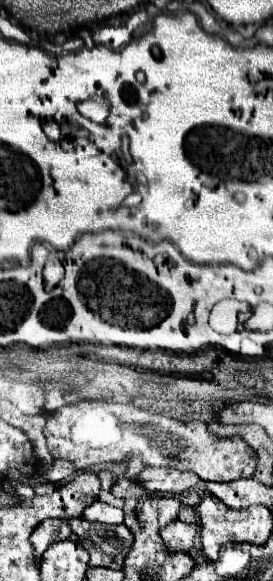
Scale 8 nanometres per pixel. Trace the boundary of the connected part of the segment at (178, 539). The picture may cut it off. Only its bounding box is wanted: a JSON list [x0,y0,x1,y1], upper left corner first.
[160,520,198,552]

